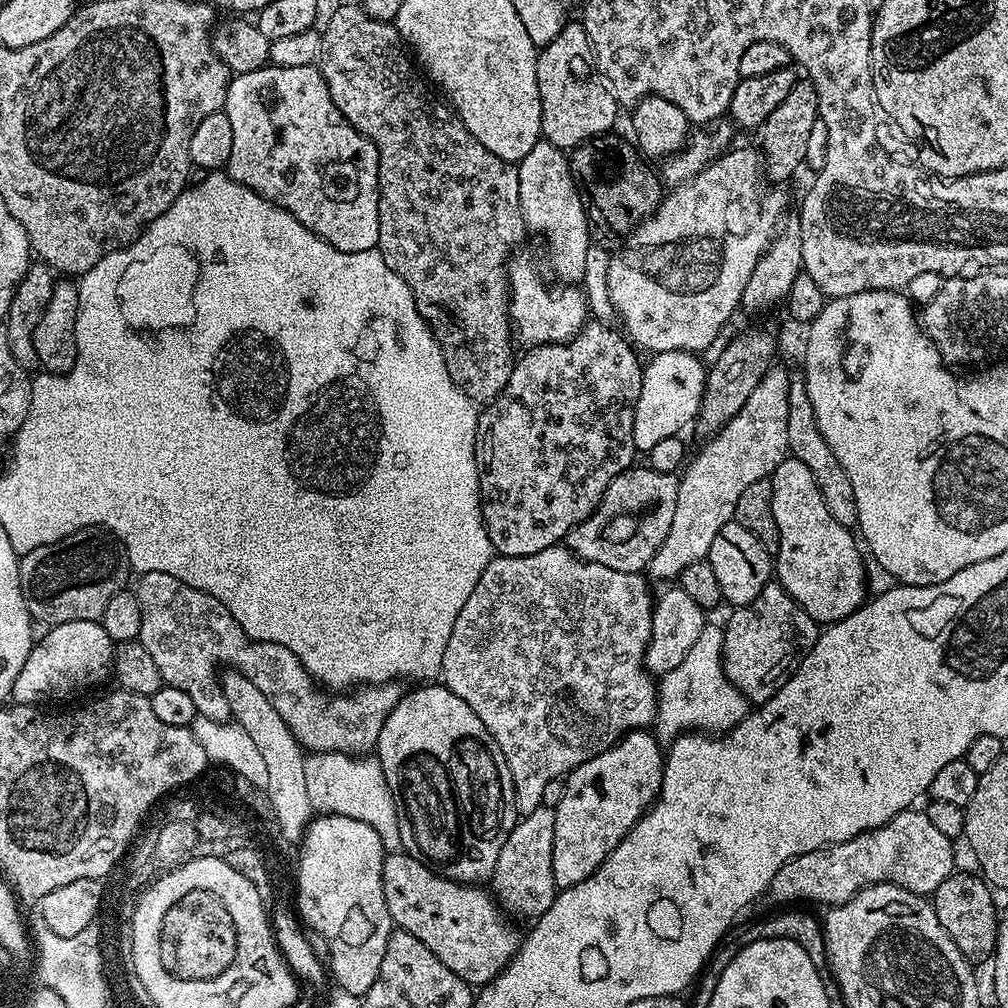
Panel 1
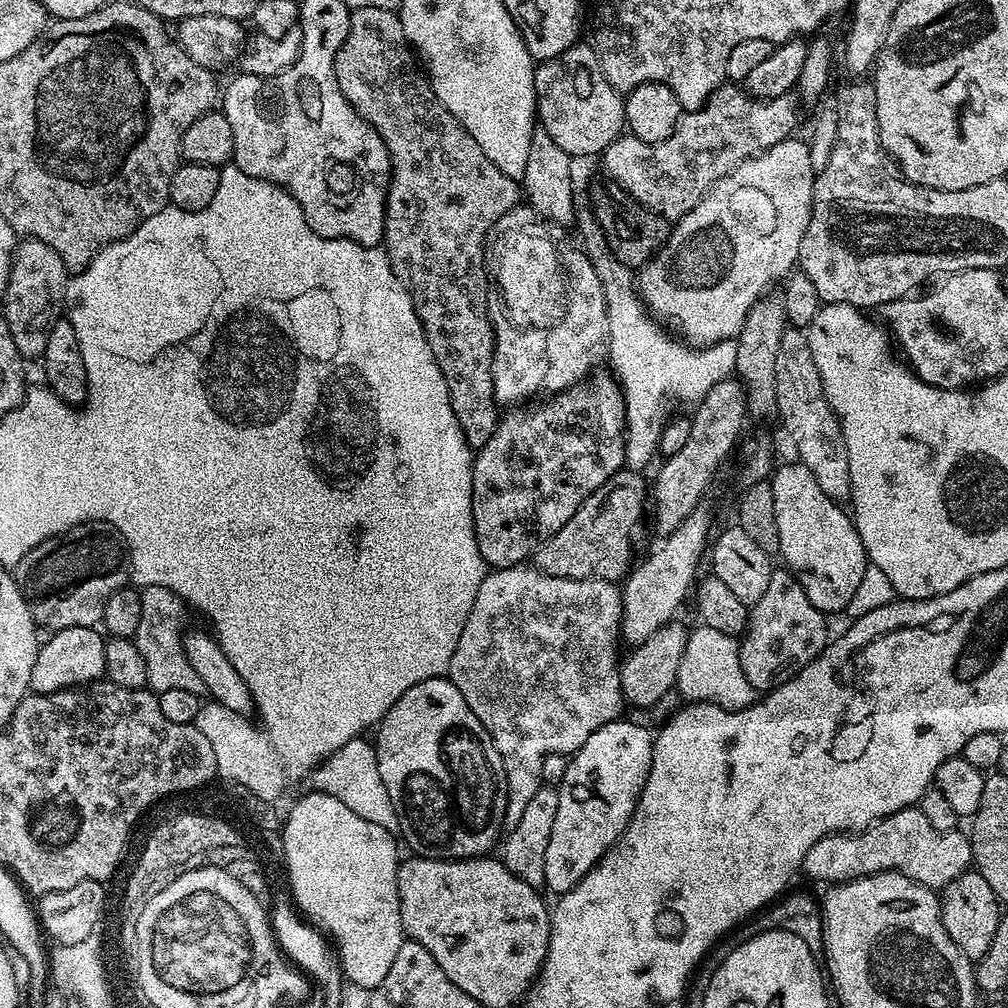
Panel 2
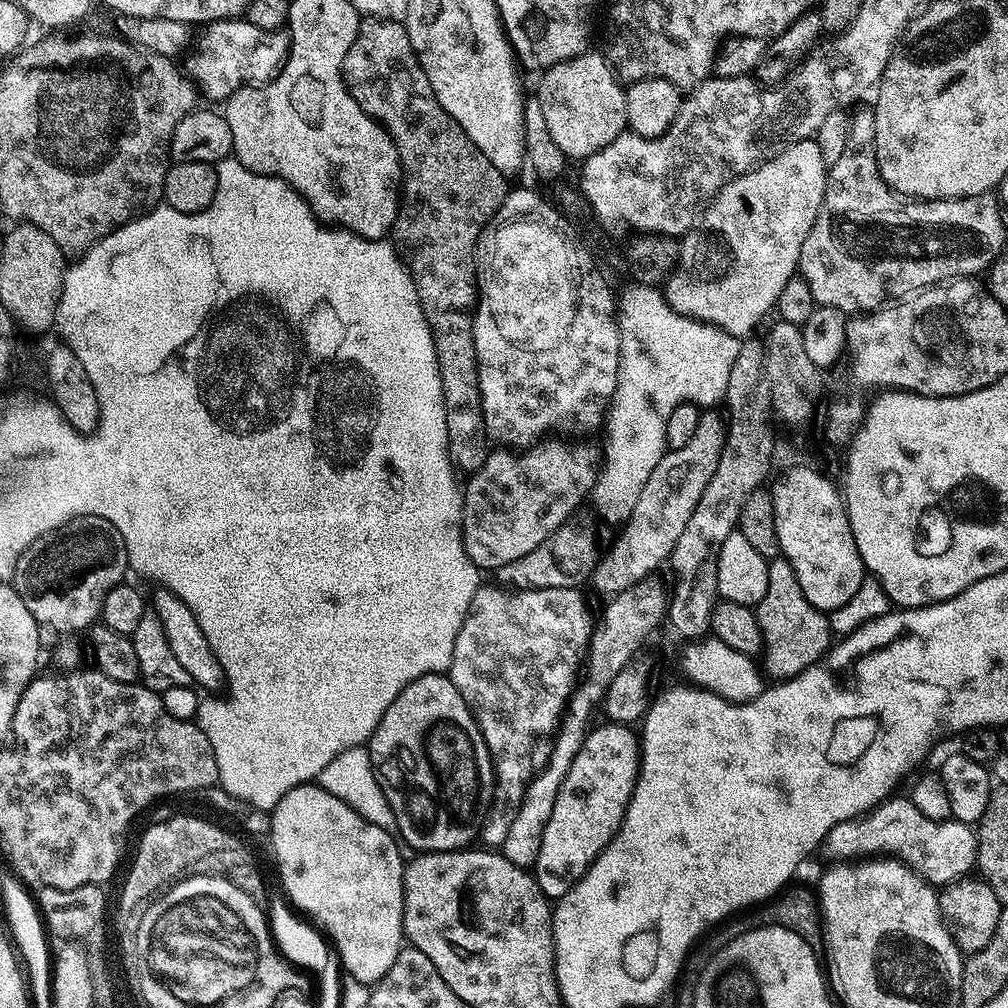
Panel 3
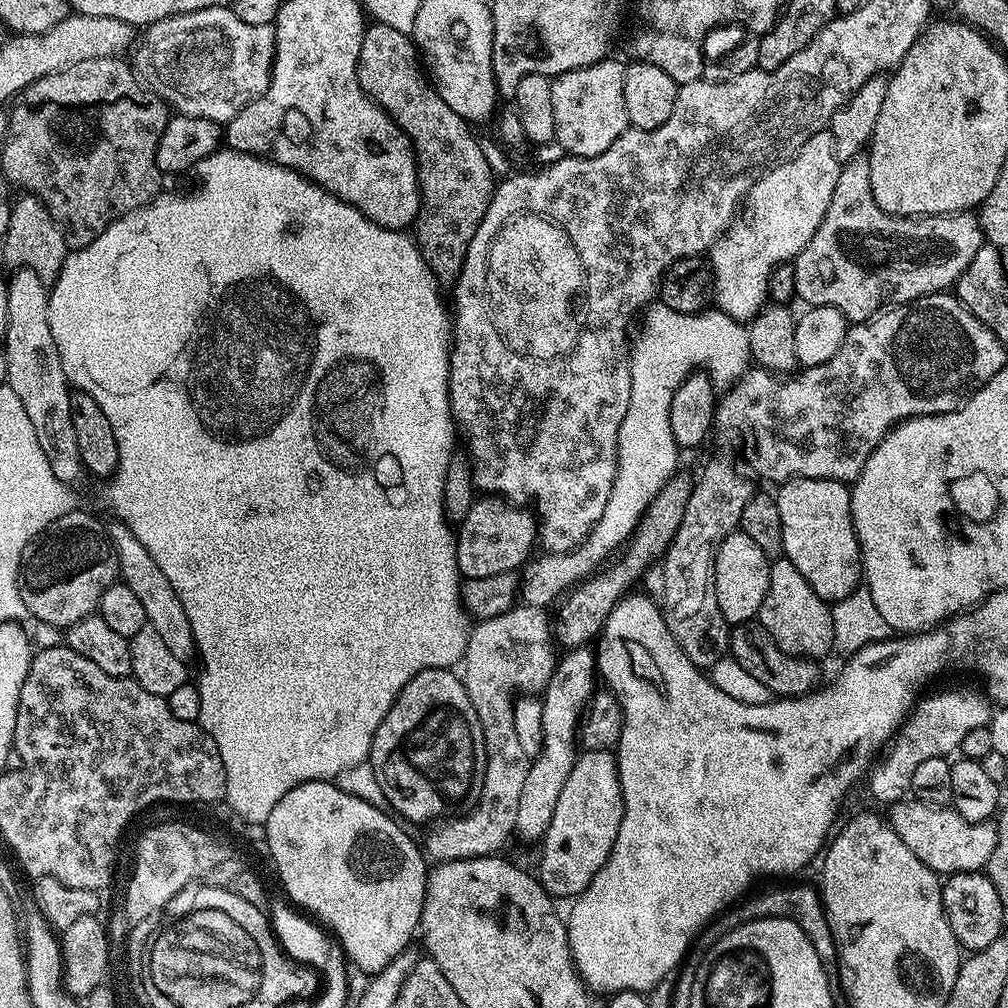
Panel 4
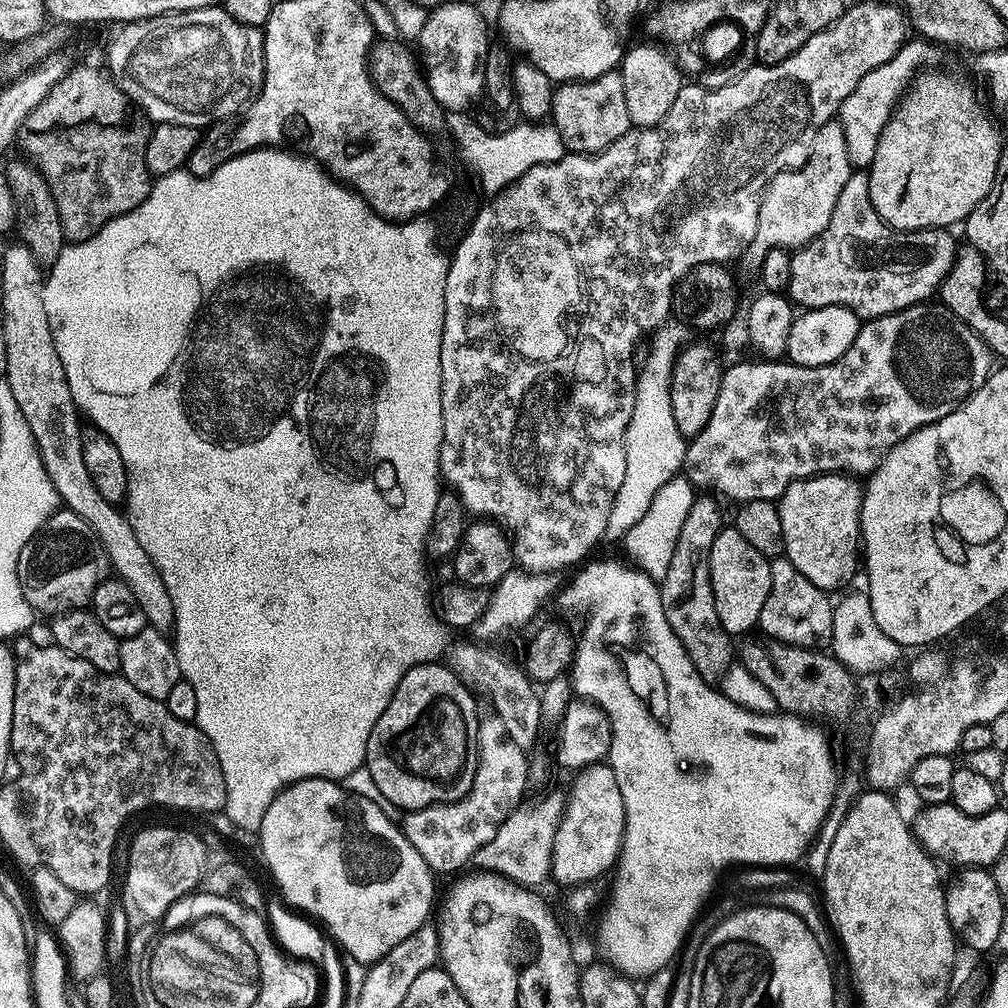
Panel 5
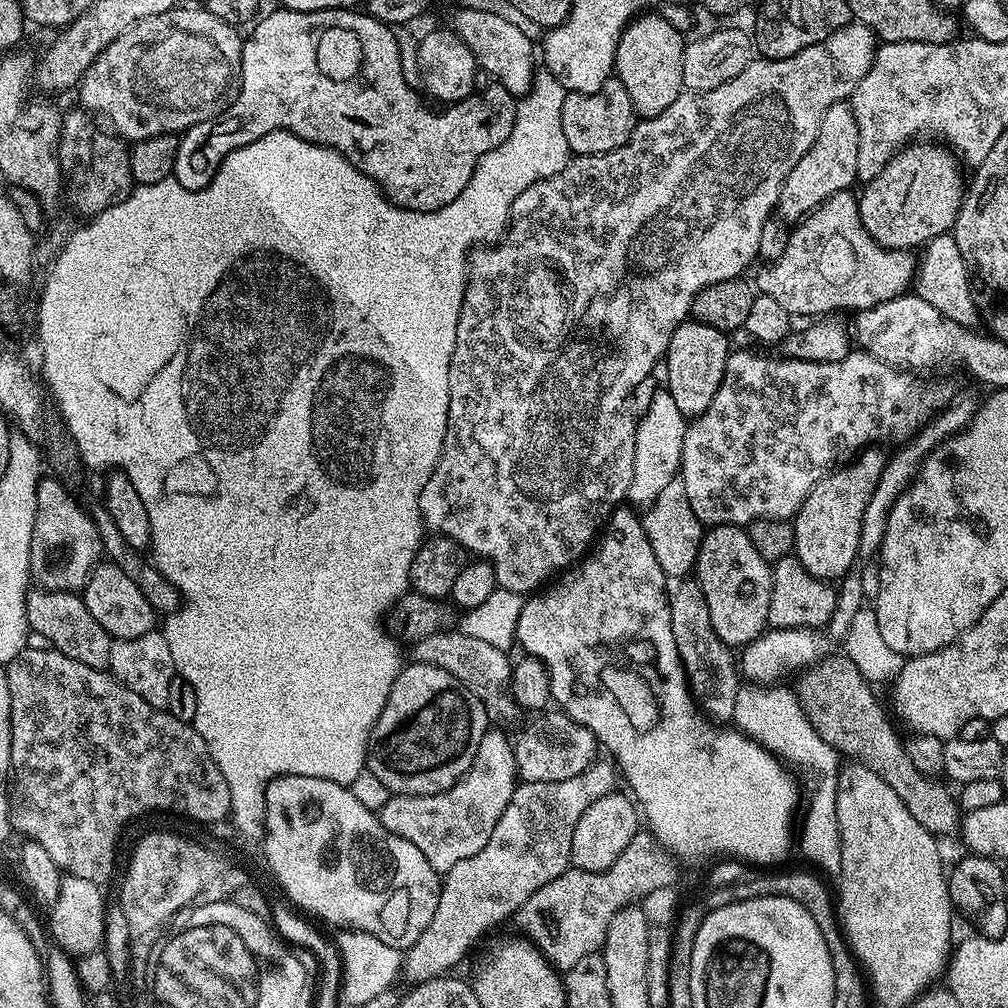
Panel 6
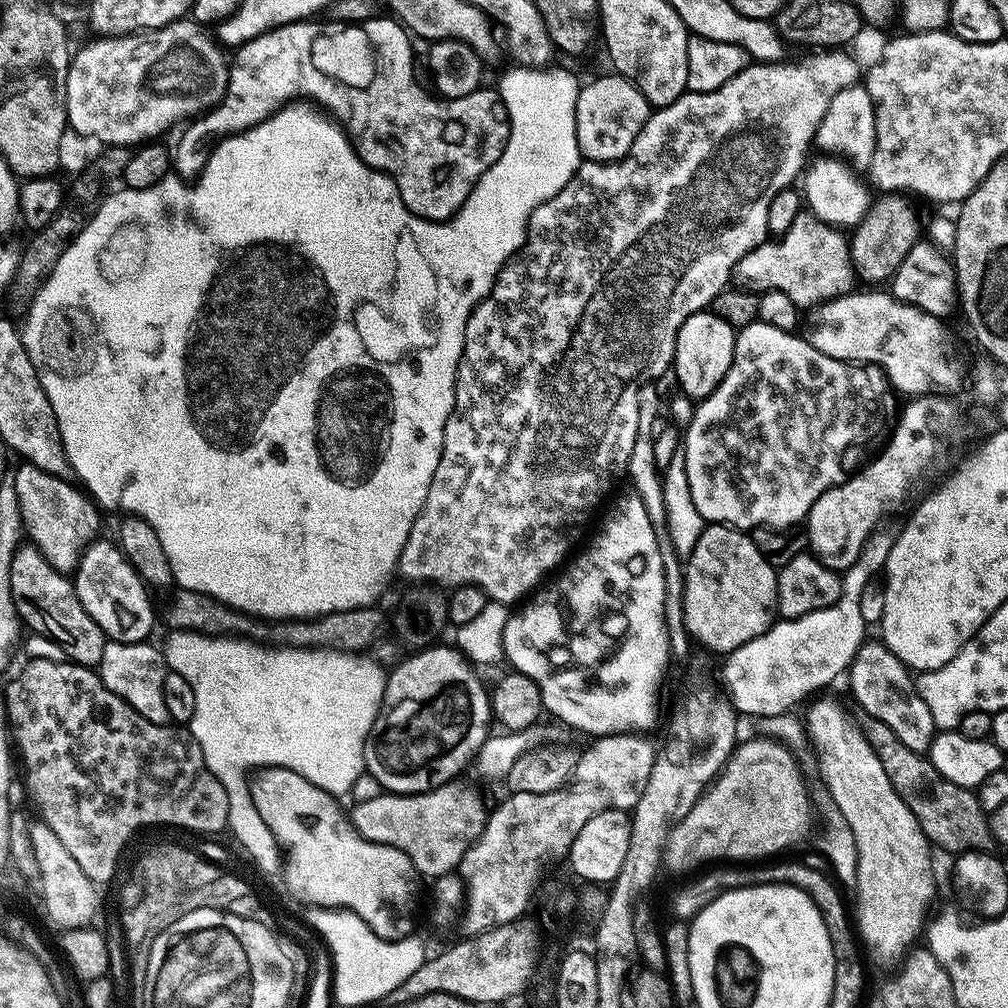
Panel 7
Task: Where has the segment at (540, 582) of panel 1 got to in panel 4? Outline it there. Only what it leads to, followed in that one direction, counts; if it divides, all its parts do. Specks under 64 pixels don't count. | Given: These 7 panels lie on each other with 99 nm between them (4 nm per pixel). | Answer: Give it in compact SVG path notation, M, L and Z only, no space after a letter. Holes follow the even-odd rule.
M513 606L509 612L475 621L471 625L462 661L462 679L484 731L486 766L482 794L479 802L459 818L441 819L427 829L428 837L422 840L422 844L427 855L431 859L433 856L433 861L490 856L499 853L500 847L508 839L513 839L518 818L518 797L526 782L530 759L514 746L514 696L511 692L513 688L516 694L543 693L550 682L552 671L556 669L558 648L554 643L554 624L548 621L546 613L543 607Z

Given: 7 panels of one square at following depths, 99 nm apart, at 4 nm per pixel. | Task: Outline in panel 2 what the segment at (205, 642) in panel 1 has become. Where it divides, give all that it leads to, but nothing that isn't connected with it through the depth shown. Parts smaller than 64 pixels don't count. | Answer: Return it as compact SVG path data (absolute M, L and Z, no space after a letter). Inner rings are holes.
M149 584L139 589L142 598L142 622L134 637L138 654L146 661L147 687L159 694L166 690L190 690L190 694L203 697L202 678L194 674L190 662L184 653L184 608L185 601L165 584Z

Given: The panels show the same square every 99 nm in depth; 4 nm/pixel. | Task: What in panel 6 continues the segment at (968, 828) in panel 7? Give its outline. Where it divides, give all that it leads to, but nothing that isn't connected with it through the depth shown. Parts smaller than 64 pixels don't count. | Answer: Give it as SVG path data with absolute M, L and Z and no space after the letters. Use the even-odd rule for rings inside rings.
M829 655L801 671L798 678L800 681L794 684L794 691L822 742L835 748L841 757L848 756L844 758L874 770L874 774L878 774L878 778L882 778L882 782L902 798L906 810L910 810L910 814L914 814L914 818L918 818L918 822L922 822L933 836L943 838L959 829L962 809L953 789L951 792L943 779L914 770L905 741L902 736L900 740L891 718L884 713L879 698L872 693L873 685L847 655Z

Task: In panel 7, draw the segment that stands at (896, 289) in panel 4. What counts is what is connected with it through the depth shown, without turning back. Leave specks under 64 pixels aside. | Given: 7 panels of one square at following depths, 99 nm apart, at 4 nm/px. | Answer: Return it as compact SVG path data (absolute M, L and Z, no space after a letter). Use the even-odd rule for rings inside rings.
M794 218L790 230L782 238L777 239L779 248L772 248L768 242L757 246L760 252L750 250L745 256L748 260L768 260L768 272L764 272L764 280L768 284L780 284L780 292L787 294L790 302L794 302L801 310L811 309L817 304L825 304L853 291L852 284L858 275L852 264L852 250L843 231L827 224L824 228L812 228L812 224L804 224L804 220Z

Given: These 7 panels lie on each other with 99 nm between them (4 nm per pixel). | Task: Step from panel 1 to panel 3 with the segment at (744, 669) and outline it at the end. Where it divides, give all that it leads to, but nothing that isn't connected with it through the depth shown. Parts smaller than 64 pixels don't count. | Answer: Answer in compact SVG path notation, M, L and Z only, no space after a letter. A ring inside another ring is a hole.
M772 558L768 560L768 573L766 574L766 594L762 602L754 605L754 611L758 618L758 626L762 630L764 639L764 650L762 653L762 668L769 677L777 681L790 680L797 676L802 670L806 670L811 664L823 661L830 645L834 640L832 627L828 624L828 616L810 606L806 594L802 594L802 586L798 586L798 574L794 574L794 566L783 558Z

